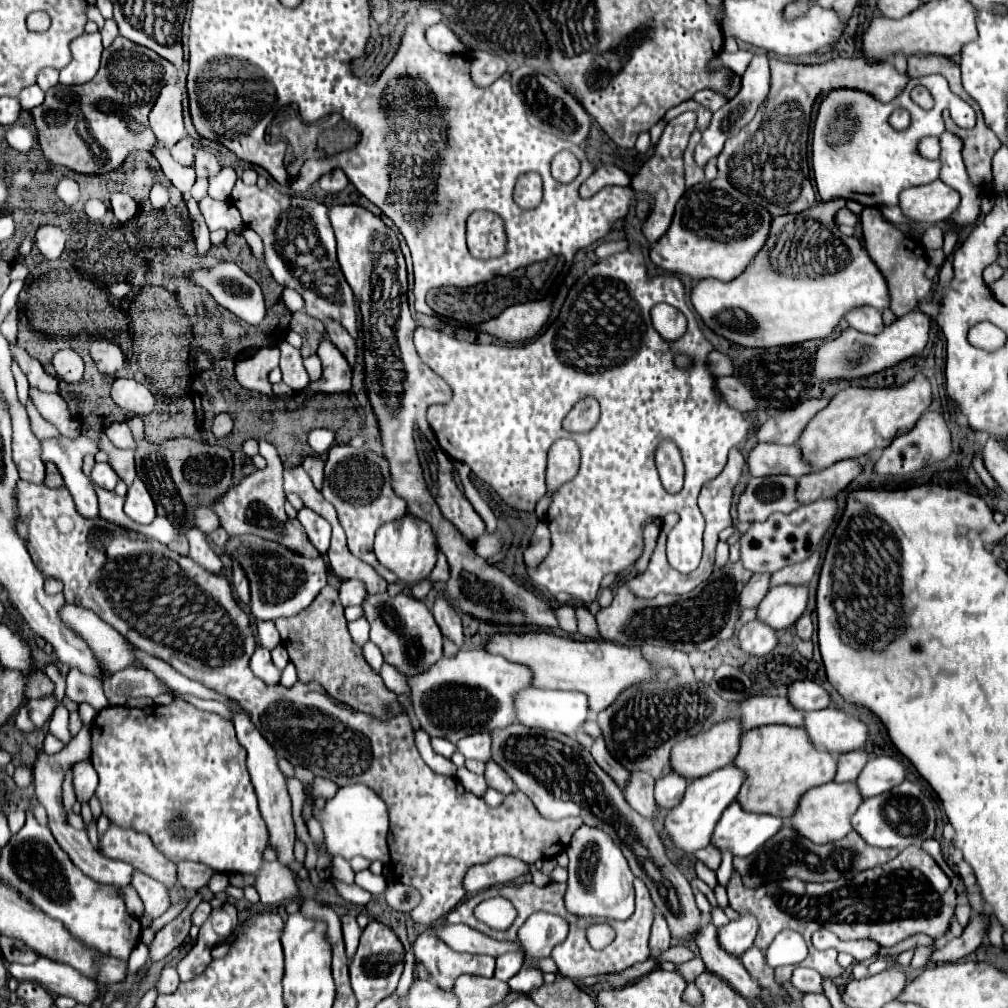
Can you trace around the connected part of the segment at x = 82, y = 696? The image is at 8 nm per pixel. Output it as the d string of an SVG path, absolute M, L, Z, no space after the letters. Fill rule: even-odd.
M72 669L68 673L68 677L66 677L66 683L68 683L66 695L72 701L76 701L76 703L88 701L96 711L100 711L100 709L104 709L108 705L108 699L106 699L106 695L102 691L102 683L96 677L86 675L80 669Z

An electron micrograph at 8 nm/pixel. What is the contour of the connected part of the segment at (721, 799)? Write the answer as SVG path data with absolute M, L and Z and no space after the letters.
M734 765L722 767L706 777L692 779L686 787L682 801L664 815L664 831L666 831L668 839L672 841L672 845L676 849L684 851L686 855L694 855L698 849L708 847L710 833L714 831L718 817L736 799L742 781L744 781L744 773L740 769L736 769Z

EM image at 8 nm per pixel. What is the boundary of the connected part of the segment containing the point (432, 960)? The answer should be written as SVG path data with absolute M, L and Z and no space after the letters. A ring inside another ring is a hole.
M426 929L418 935L414 943L416 959L422 961L428 971L432 973L432 981L442 989L452 989L454 981L464 975L482 975L492 977L494 973L494 959L488 955L472 955L472 953L458 953L450 949L434 931Z

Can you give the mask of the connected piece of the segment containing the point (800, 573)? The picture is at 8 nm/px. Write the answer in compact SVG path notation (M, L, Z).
M816 551L802 565L790 565L786 569L780 569L778 573L774 573L770 577L770 589L776 587L776 585L808 585L810 579L814 577L818 563L820 563L820 557L818 557L818 551Z

